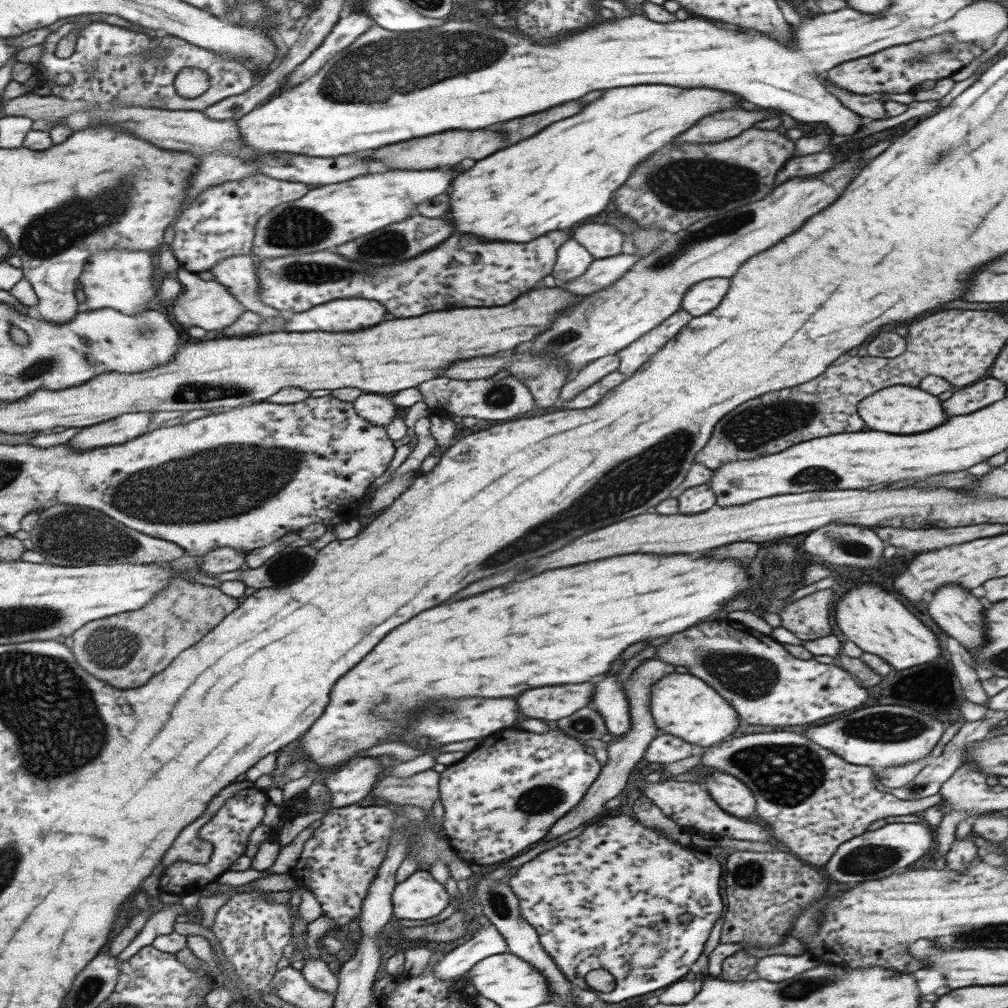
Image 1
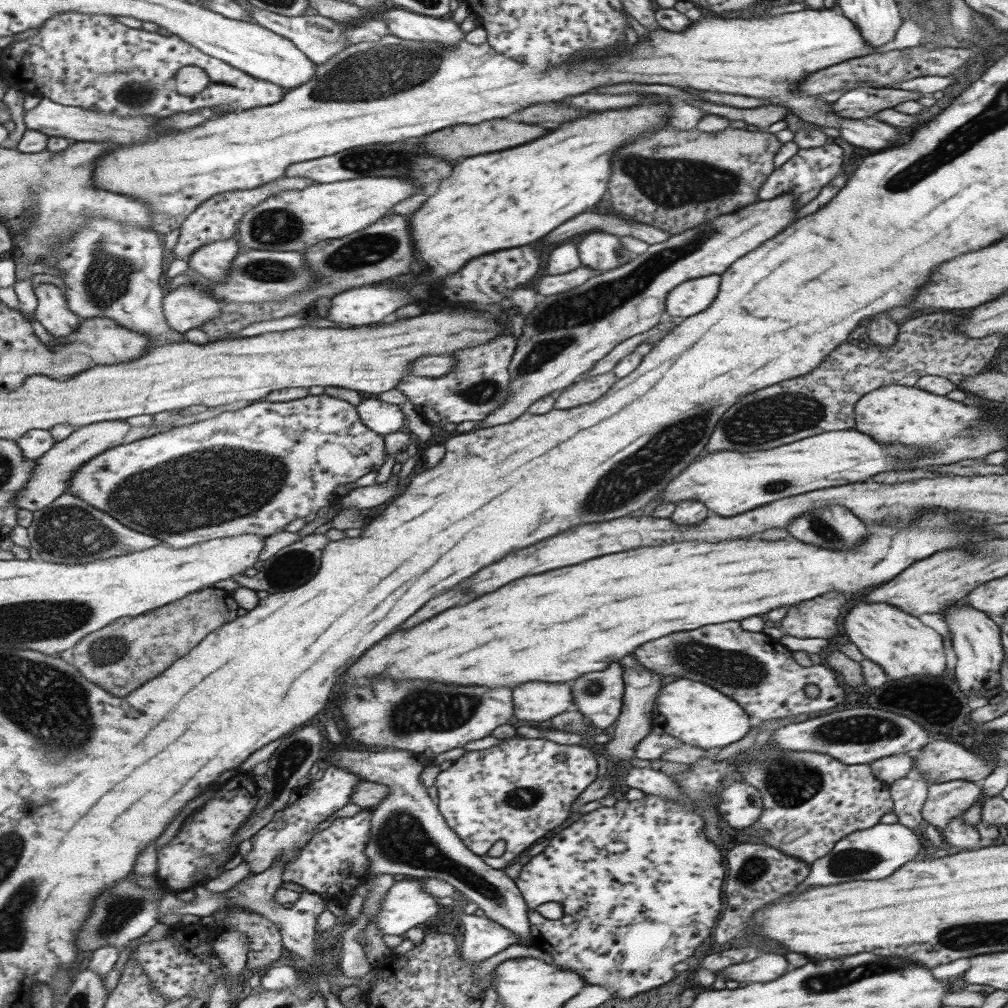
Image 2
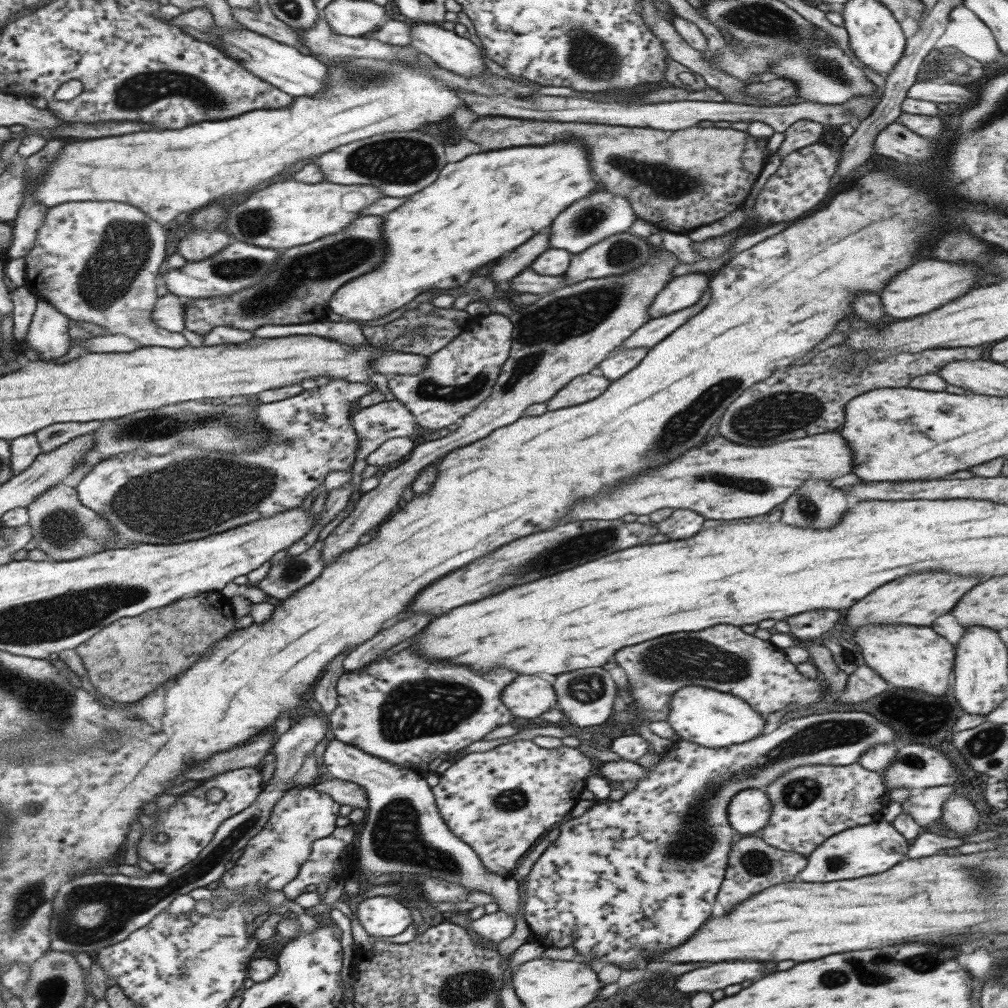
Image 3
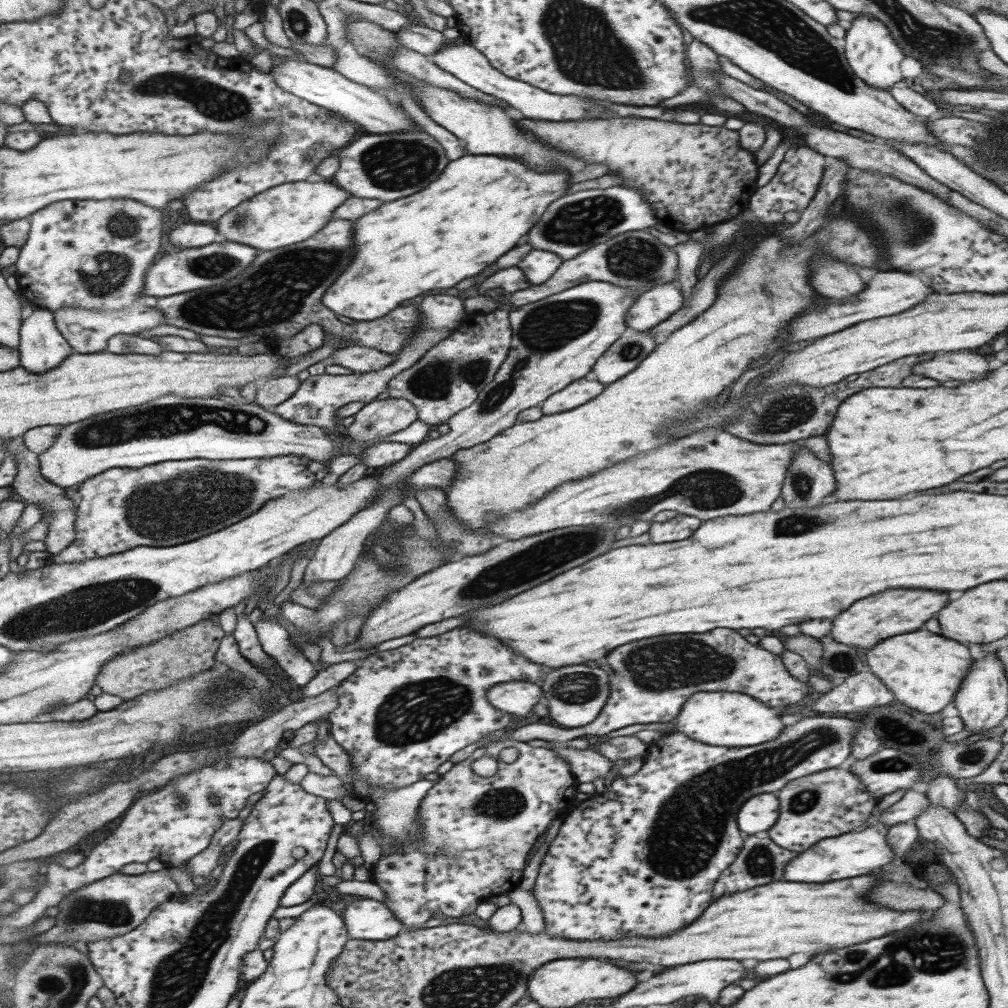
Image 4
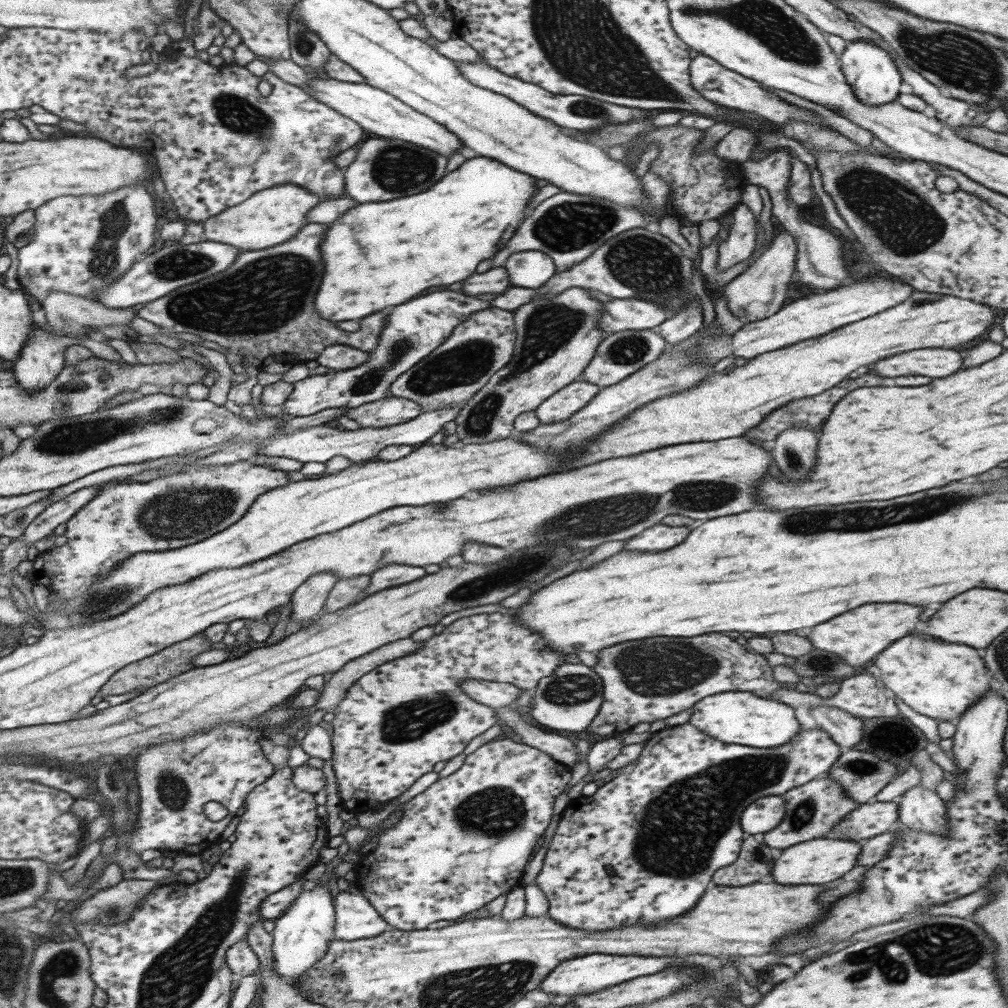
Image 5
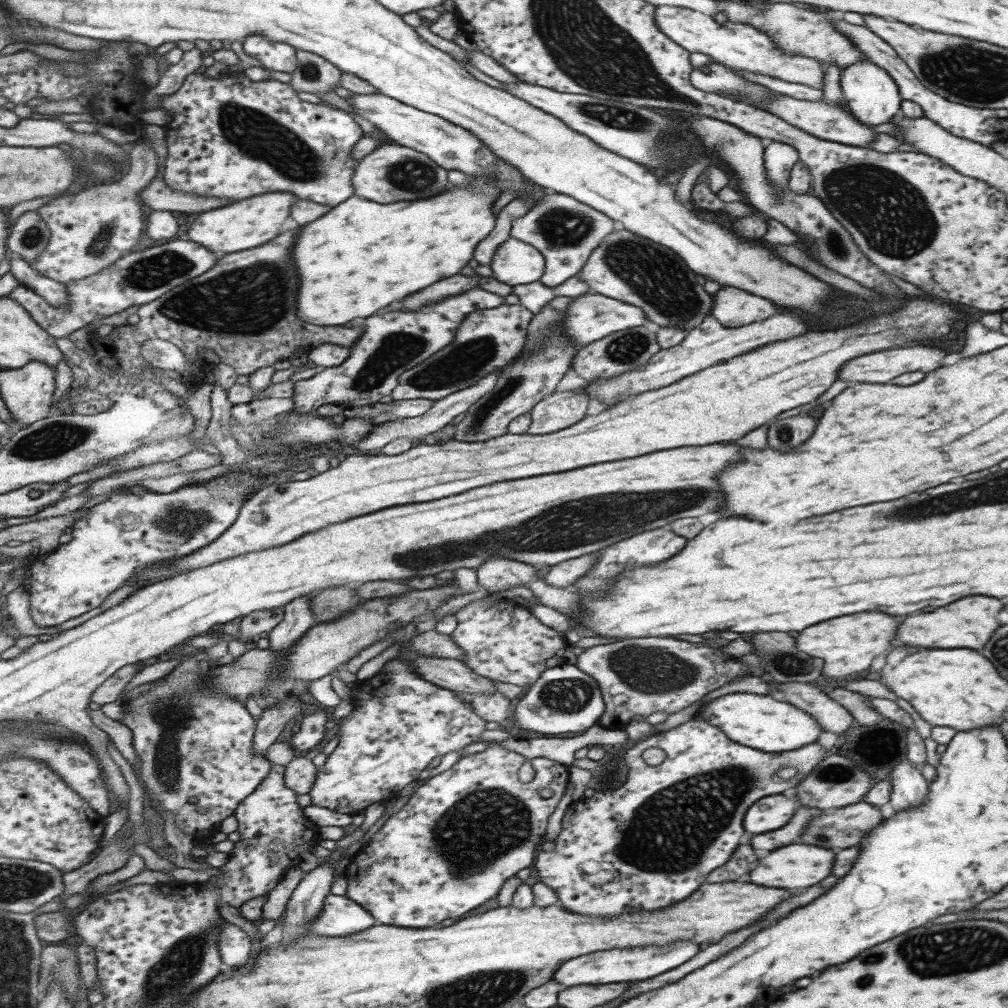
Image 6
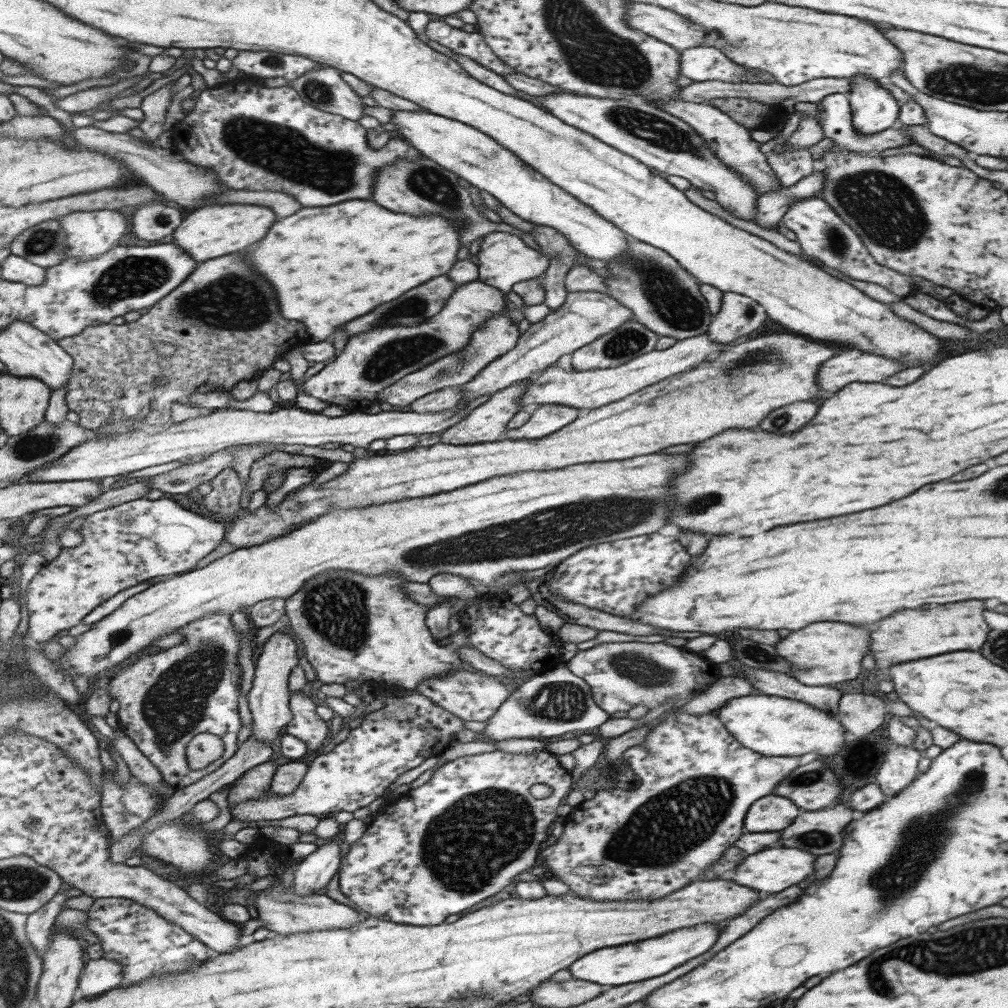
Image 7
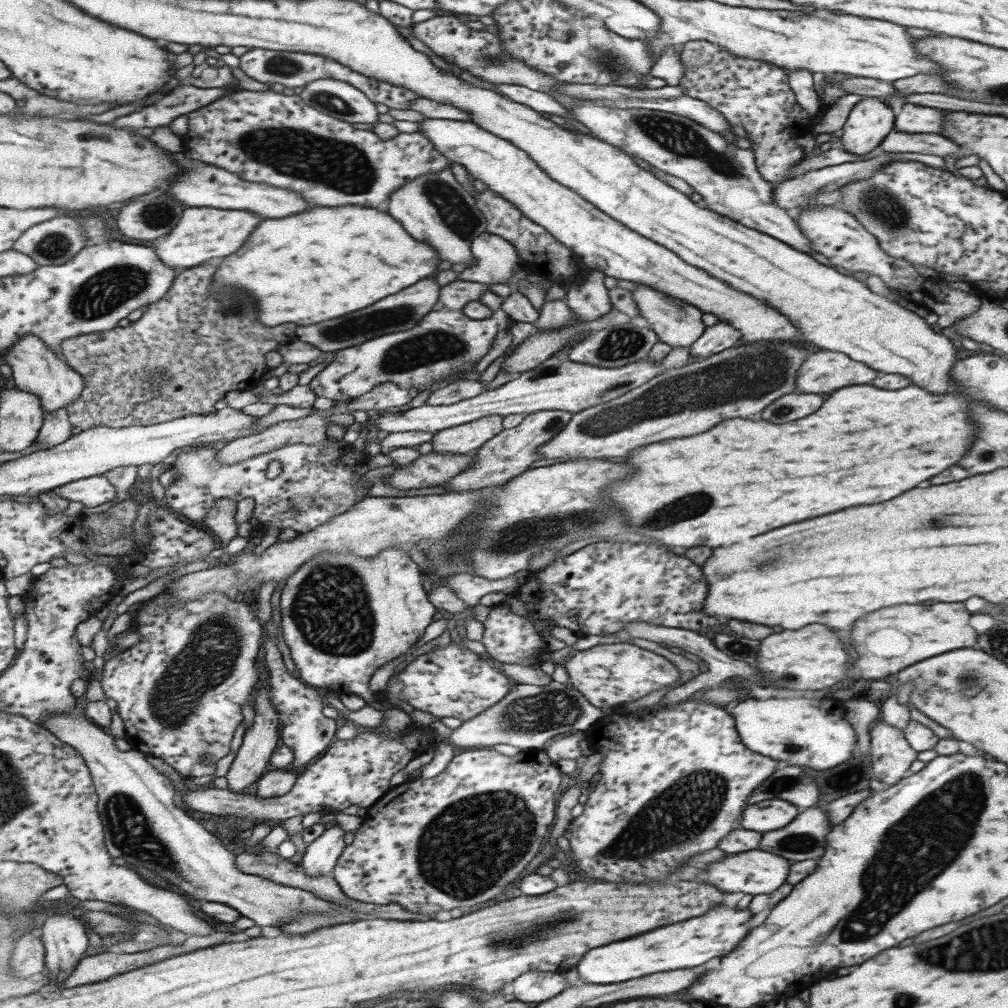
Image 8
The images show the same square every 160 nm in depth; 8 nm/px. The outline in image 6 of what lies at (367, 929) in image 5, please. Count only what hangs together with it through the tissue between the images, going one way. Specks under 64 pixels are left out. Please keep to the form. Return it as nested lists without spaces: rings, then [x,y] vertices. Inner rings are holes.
[[[330,894],[324,912],[312,920],[309,935],[345,937],[363,932],[377,922],[363,905],[345,895]]]

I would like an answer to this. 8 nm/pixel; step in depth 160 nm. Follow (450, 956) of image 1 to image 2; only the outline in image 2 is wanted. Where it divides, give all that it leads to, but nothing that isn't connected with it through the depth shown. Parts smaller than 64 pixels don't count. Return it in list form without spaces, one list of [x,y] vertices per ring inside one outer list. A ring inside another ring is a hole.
[[[462,912],[458,917],[463,925],[463,938],[458,950],[461,961],[469,965],[491,958],[517,942],[516,934],[485,916],[467,915]]]

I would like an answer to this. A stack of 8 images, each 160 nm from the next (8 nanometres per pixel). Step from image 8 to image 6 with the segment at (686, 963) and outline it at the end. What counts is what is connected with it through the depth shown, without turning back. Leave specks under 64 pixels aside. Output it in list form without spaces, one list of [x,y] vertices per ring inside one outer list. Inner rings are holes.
[[[673,942],[673,946],[645,946],[633,950],[603,950],[601,954],[587,954],[581,958],[571,958],[563,962],[552,976],[553,981],[563,987],[581,984],[611,984],[611,982],[631,982],[631,980],[647,980],[651,976],[663,974],[683,962],[687,962],[693,954],[699,952],[699,946],[693,942]]]

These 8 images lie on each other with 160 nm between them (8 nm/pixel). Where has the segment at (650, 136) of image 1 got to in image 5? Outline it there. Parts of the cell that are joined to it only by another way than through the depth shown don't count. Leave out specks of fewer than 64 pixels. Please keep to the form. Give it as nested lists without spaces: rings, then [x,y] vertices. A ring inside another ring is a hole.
[[[477,156],[465,159],[459,168],[445,174],[435,182],[433,190],[391,202],[360,203],[329,228],[329,238],[325,238],[325,264],[329,270],[315,300],[317,310],[323,318],[335,322],[359,320],[387,308],[387,304],[403,304],[431,286],[465,280],[481,260],[491,258],[514,235],[516,226],[526,217],[525,206],[537,189],[535,178],[509,170],[491,158]]]

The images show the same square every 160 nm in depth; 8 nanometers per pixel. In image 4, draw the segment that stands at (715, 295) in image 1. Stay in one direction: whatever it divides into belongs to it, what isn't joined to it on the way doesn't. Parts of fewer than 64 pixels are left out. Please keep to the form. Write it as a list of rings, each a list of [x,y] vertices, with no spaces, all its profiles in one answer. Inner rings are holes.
[[[671,281],[651,287],[637,296],[635,302],[626,310],[626,328],[643,333],[659,322],[667,320],[683,304],[684,298],[677,282]]]

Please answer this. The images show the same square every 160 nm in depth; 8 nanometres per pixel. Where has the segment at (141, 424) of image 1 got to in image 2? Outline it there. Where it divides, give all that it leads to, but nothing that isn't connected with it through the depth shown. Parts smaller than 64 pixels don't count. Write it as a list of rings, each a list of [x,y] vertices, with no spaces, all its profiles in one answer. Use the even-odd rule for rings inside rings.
[[[123,420],[101,421],[78,427],[71,436],[65,440],[57,441],[55,446],[46,452],[45,456],[37,460],[38,465],[35,468],[35,473],[33,473],[33,479],[27,483],[25,491],[17,494],[17,501],[15,501],[17,508],[35,513],[56,502],[57,498],[69,490],[71,478],[75,478],[75,472],[81,470],[81,466],[91,461],[92,458],[122,445],[123,438],[127,436],[129,428],[131,428],[129,422]]]

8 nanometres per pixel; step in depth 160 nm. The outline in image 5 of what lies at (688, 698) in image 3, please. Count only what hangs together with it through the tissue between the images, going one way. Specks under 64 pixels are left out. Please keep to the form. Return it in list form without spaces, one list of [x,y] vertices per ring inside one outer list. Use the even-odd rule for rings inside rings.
[[[721,692],[721,694],[713,694],[709,698],[700,698],[697,704],[690,706],[691,714],[687,724],[695,726],[699,732],[719,740],[719,742],[729,742],[729,744],[741,744],[741,746],[753,746],[753,748],[777,748],[777,744],[785,744],[791,738],[795,737],[799,732],[799,724],[793,715],[793,709],[785,706],[782,702],[776,700],[765,700],[765,698],[757,698],[749,692]]]

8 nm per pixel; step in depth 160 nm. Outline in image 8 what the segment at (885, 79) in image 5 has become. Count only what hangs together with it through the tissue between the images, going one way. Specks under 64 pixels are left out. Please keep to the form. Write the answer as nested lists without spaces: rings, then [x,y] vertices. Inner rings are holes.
[[[862,97],[850,108],[838,139],[847,152],[871,152],[893,129],[893,120],[891,107],[881,98]]]

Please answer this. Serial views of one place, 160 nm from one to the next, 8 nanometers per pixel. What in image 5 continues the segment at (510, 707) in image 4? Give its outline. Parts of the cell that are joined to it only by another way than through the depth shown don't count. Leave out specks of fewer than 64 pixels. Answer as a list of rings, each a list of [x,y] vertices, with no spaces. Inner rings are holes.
[[[474,678],[462,680],[460,687],[471,700],[492,709],[515,706],[514,700],[522,691],[509,683],[475,680]]]

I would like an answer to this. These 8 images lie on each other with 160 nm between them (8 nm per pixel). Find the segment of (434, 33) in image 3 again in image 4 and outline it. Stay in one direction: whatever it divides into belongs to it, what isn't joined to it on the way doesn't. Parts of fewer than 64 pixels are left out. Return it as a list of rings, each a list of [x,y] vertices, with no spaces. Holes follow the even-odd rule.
[[[447,41],[443,46],[438,48],[429,60],[435,63],[441,70],[449,72],[474,89],[480,90],[485,94],[490,94],[495,98],[505,100],[509,106],[517,108],[521,114],[525,114],[525,118],[533,118],[533,120],[581,120],[581,118],[591,118],[591,114],[595,114],[595,118],[603,112],[603,107],[595,106],[591,102],[585,102],[584,99],[579,100],[577,95],[557,96],[557,94],[547,94],[544,90],[539,90],[535,86],[531,86],[526,82],[509,78],[495,70],[483,57],[479,50],[475,50],[469,43],[450,43]]]

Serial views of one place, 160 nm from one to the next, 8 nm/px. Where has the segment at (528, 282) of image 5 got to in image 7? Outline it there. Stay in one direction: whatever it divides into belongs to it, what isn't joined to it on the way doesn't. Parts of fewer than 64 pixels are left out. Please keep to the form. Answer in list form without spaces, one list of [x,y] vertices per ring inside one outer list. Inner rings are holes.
[[[493,231],[483,237],[476,256],[478,268],[476,280],[502,293],[509,292],[511,286],[517,282],[539,277],[549,266],[548,258],[541,251],[525,245],[525,242],[515,235],[499,231]]]

